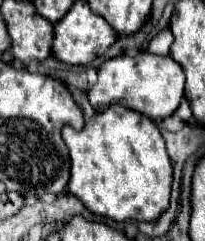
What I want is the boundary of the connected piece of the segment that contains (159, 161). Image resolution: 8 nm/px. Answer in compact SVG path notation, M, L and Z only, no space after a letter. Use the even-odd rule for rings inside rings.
M111 105L93 115L81 131L63 127L63 141L71 155L69 193L75 195L91 213L113 221L149 221L155 223L169 207L173 163L157 123L149 117Z

